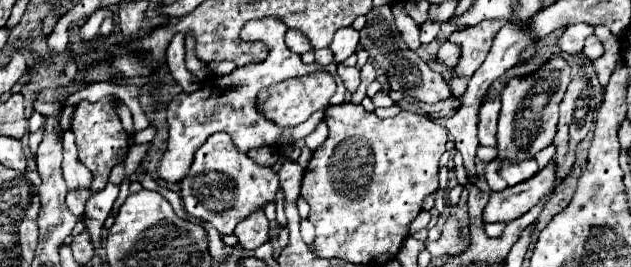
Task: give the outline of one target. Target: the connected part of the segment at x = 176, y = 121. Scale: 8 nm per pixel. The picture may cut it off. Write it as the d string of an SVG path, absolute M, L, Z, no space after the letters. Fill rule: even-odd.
M267 16L267 18L259 18L259 20L249 20L243 28L241 28L241 40L261 40L265 42L271 50L267 56L267 68L237 68L233 74L221 76L213 80L213 86L221 92L217 98L207 98L201 100L201 90L195 94L185 94L181 92L179 96L173 98L173 102L167 108L167 122L169 122L169 146L167 152L163 154L163 158L159 160L157 166L157 176L161 180L165 180L167 184L175 184L181 182L191 166L191 158L195 154L195 150L213 134L213 132L227 132L231 136L231 140L235 142L235 146L241 152L249 152L251 148L275 148L281 150L289 144L295 144L299 138L309 136L315 126L323 120L325 111L329 106L341 104L345 98L345 86L339 78L335 78L337 89L330 99L330 102L324 108L313 113L305 122L295 126L295 128L279 128L273 122L261 120L255 102L257 102L257 92L261 88L267 88L271 84L277 84L281 80L287 80L291 76L303 76L307 72L315 72L315 70L323 70L325 66L319 64L311 64L305 66L301 62L301 56L291 52L285 46L285 32L287 26L279 16Z

